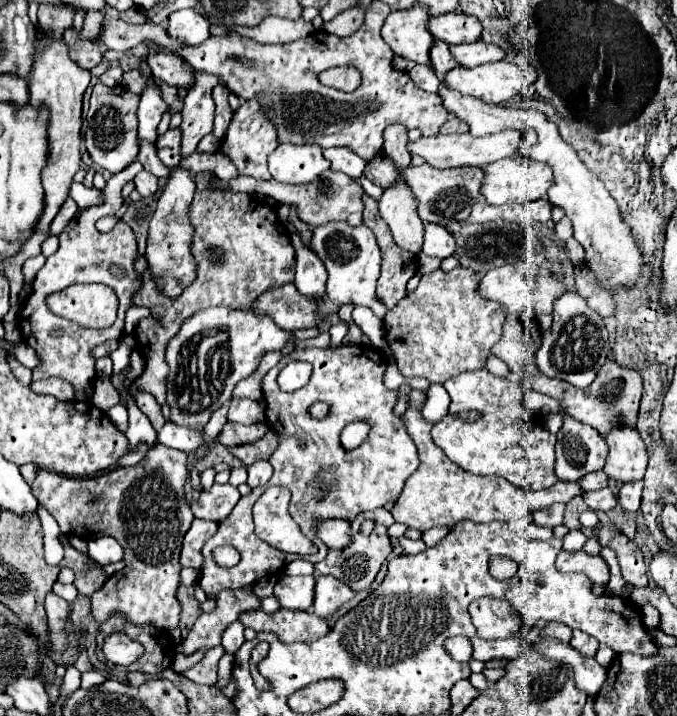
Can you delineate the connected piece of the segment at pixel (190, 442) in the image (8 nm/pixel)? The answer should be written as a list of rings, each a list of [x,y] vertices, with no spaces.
[[[165,424],[157,434],[157,442],[181,452],[193,452],[201,444],[203,432],[189,432],[189,428],[177,428],[177,424]]]

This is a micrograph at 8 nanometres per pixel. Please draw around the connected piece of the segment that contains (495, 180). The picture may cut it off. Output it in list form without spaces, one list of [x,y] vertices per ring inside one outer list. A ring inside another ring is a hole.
[[[513,156],[505,158],[499,162],[493,162],[483,168],[485,180],[481,186],[481,194],[489,204],[501,206],[501,204],[523,204],[523,202],[533,202],[539,198],[547,198],[547,190],[553,186],[553,170],[549,164],[535,162],[523,156]]]

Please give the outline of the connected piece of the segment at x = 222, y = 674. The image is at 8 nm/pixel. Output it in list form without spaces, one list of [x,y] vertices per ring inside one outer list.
[[[225,654],[223,658],[221,658],[221,662],[219,662],[219,680],[217,680],[217,688],[221,688],[221,686],[225,686],[227,682],[229,682],[229,678],[231,678],[231,670],[233,670],[233,656],[231,654]]]

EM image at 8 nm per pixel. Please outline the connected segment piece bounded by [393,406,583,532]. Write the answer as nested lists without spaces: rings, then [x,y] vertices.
[[[409,408],[403,414],[405,426],[409,436],[413,438],[417,450],[419,450],[419,468],[407,478],[405,488],[393,508],[393,516],[397,522],[403,522],[409,528],[415,528],[425,532],[433,526],[449,526],[453,528],[459,520],[473,520],[473,522],[509,522],[519,520],[539,508],[551,506],[555,502],[569,502],[577,494],[581,494],[581,486],[577,482],[557,482],[555,486],[539,492],[523,492],[519,488],[513,488],[505,478],[501,476],[475,476],[465,470],[461,470],[457,464],[453,464],[439,446],[431,440],[431,428],[433,422],[425,420],[421,416],[419,408]]]

